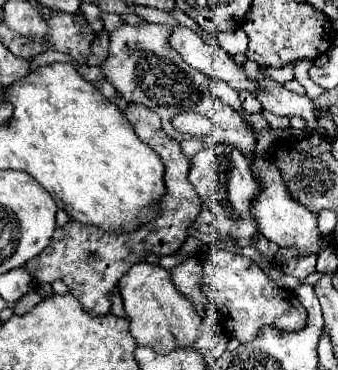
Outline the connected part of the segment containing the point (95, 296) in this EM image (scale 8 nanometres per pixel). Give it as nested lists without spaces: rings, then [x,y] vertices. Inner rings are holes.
[[[129,104],[123,110],[123,114],[133,124],[137,136],[141,136],[141,140],[149,144],[165,164],[167,194],[161,200],[163,214],[157,216],[157,220],[145,224],[143,228],[137,228],[135,232],[121,232],[121,234],[103,232],[101,228],[91,228],[69,220],[63,228],[57,228],[53,232],[49,246],[27,264],[27,270],[35,276],[37,282],[63,280],[69,292],[83,304],[83,308],[95,316],[103,316],[111,310],[111,292],[117,286],[119,278],[133,264],[143,262],[149,252],[155,252],[159,256],[177,252],[181,244],[187,240],[189,228],[197,220],[201,210],[201,200],[193,184],[187,180],[191,170],[191,160],[183,154],[179,142],[165,134],[159,116],[155,116],[155,112],[151,112],[143,104]]]

